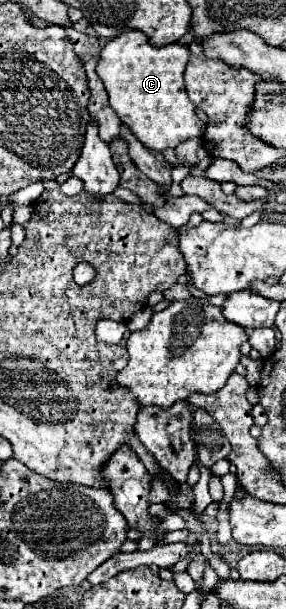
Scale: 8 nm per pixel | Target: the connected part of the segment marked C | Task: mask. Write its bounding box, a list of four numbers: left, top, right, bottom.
[96,29,206,153]

